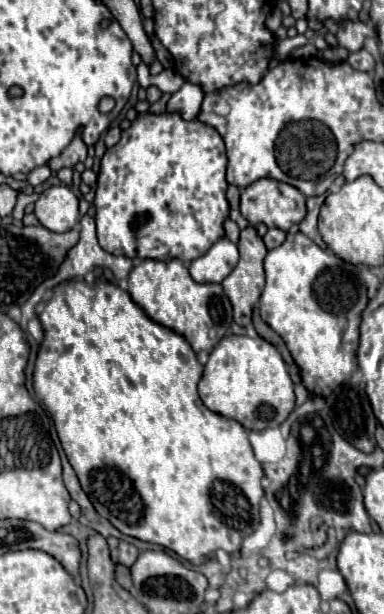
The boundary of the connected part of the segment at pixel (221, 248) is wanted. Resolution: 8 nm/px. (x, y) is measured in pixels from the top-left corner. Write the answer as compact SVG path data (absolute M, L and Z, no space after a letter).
M222 237L216 241L210 251L190 263L190 275L198 283L222 283L222 279L236 267L238 247Z

